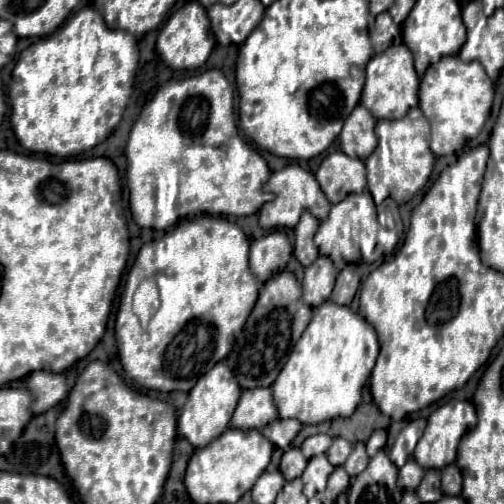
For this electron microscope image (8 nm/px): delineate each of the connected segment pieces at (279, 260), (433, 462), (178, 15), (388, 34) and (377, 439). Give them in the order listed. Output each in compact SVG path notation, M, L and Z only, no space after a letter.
M273 231L251 243L249 267L259 281L267 281L273 273L279 273L287 267L291 257L291 243L285 233Z
M453 401L431 413L427 429L415 447L415 461L423 469L441 469L455 461L459 439L473 427L475 415L463 401Z
M189 1L185 7L181 7L179 11L171 14L161 27L159 37L157 37L157 53L161 55L165 65L171 67L173 71L201 67L207 61L213 45L215 45L215 37L209 27L207 11L197 1Z
M381 13L381 15L377 15L374 29L370 33L375 53L385 51L385 47L389 47L389 45L395 41L395 37L400 35L400 33L401 30L399 25L393 23L393 19L391 19L389 13Z
M383 429L375 431L375 433L369 437L369 441L367 441L367 455L373 457L379 449L385 447L385 443L387 443L387 431L383 431Z

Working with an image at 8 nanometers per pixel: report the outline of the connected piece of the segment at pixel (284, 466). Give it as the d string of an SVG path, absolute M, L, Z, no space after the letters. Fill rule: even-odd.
M291 447L291 449L287 449L287 451L283 453L279 469L281 469L283 477L285 477L287 481L291 481L291 479L295 479L295 477L299 477L299 475L303 473L305 465L307 465L307 459L301 455L301 449Z

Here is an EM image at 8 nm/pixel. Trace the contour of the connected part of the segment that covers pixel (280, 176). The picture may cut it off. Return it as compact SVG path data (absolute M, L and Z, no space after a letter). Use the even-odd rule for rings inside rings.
M295 163L283 167L281 171L275 171L271 175L271 179L267 181L265 191L275 195L275 199L265 203L261 207L261 211L259 211L259 225L265 227L265 229L271 229L271 227L295 227L305 209L309 209L319 221L323 221L325 215L329 213L329 207L331 207L331 203L325 199L325 193L321 191L321 187L317 187L315 175L311 171L301 169Z

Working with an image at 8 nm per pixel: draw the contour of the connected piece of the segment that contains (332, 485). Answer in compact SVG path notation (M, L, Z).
M337 467L335 473L329 477L329 485L325 489L325 495L331 495L331 493L339 495L341 491L347 489L347 485L349 485L349 475L341 467Z

